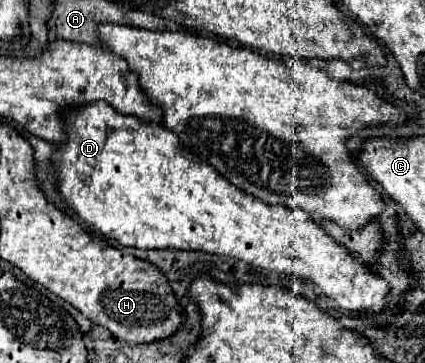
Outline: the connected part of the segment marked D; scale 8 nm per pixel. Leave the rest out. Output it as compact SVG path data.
M92 102L90 106L68 114L66 132L66 142L60 144L54 154L60 194L80 218L96 226L104 236L116 238L122 246L144 250L200 250L230 256L262 270L312 280L340 308L364 314L380 314L386 310L390 284L358 262L352 252L326 234L310 214L300 208L260 202L260 198L236 188L216 168L192 154L178 136L164 126L146 124L134 116L118 114L106 102Z

